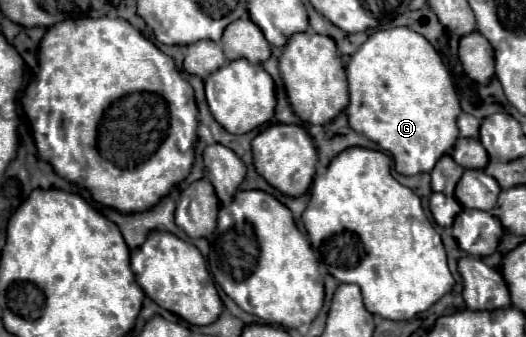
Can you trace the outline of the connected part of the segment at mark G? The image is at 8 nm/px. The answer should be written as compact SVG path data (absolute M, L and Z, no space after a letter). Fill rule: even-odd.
M394 27L377 30L369 40L351 56L347 64L347 78L349 78L349 126L365 134L369 140L377 142L379 148L391 152L395 160L395 170L403 176L431 172L435 162L447 154L455 140L459 138L457 116L461 114L452 75L440 54L429 44L425 36L408 27Z

